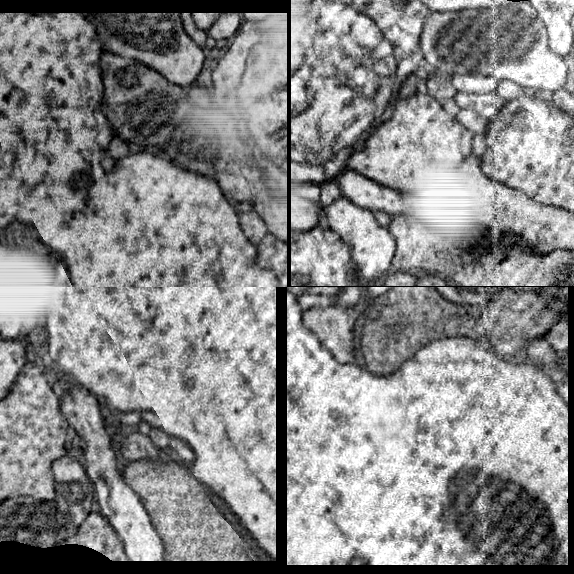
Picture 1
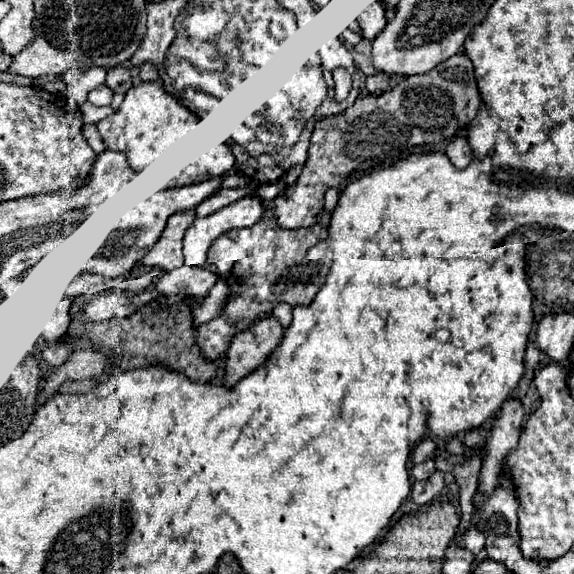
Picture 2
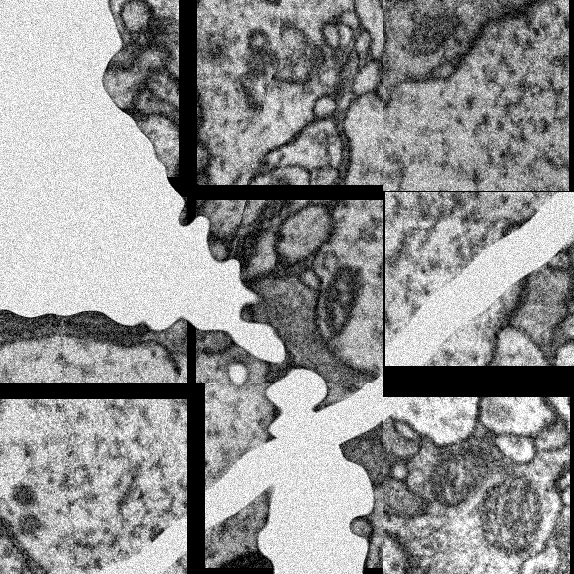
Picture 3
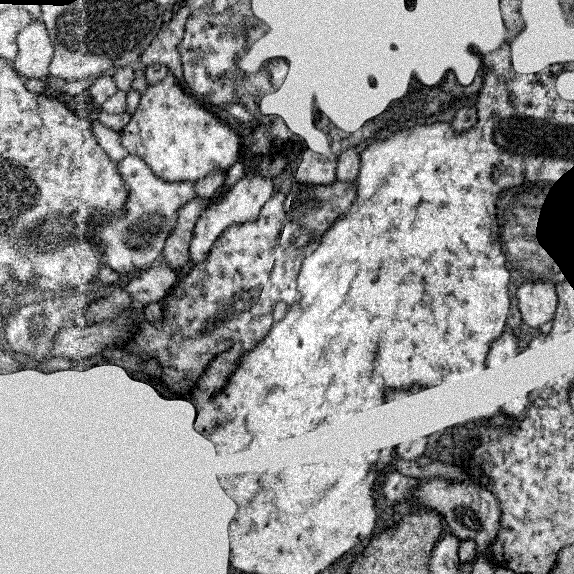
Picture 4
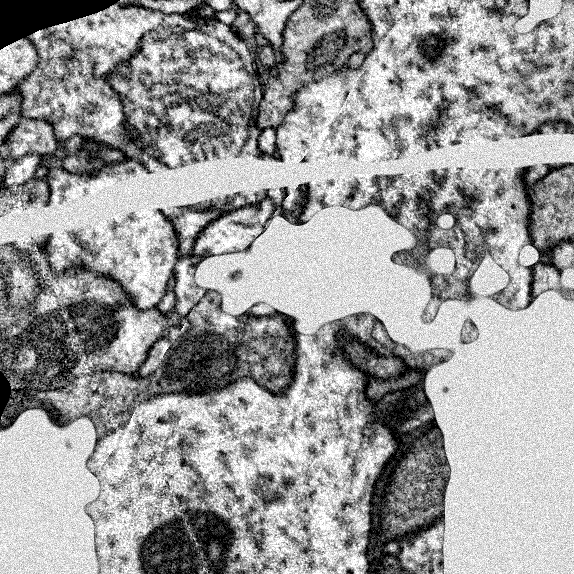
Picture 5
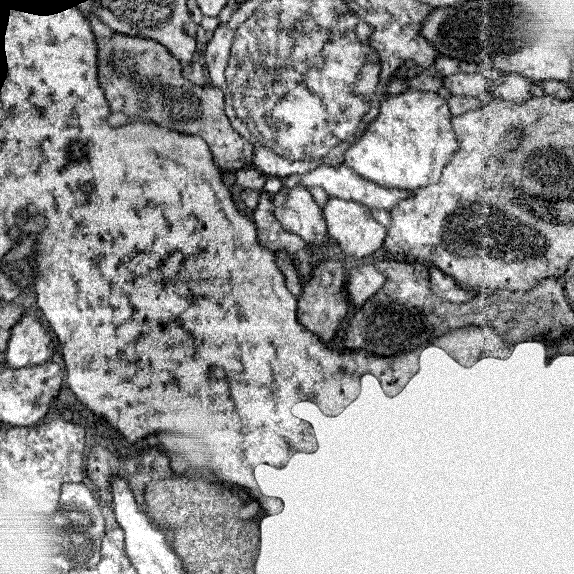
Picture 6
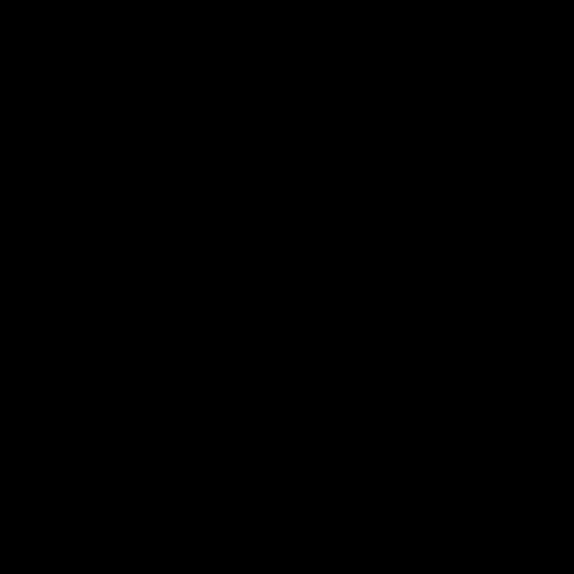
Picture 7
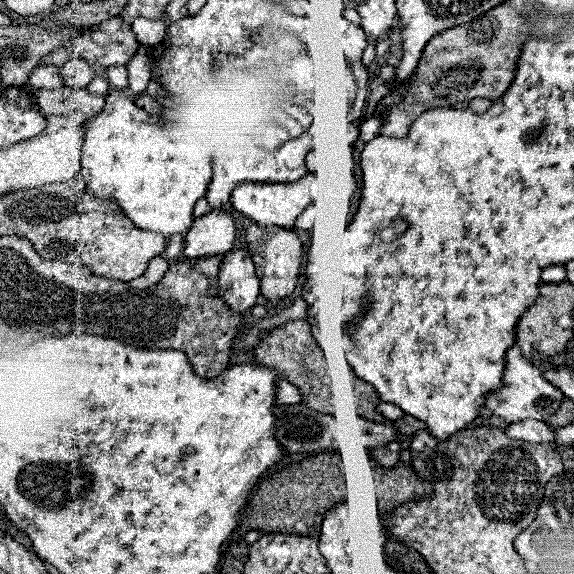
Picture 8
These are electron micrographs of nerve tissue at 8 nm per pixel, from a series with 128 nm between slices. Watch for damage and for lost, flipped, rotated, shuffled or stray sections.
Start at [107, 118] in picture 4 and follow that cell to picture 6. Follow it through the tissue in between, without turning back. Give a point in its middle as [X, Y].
[458, 106]

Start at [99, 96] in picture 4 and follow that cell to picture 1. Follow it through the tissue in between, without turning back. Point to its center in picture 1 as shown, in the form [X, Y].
[476, 84]

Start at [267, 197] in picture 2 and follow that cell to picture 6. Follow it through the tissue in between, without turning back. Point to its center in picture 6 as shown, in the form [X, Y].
[339, 182]

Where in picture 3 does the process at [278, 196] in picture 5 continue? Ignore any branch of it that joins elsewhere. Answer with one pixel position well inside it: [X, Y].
[326, 106]

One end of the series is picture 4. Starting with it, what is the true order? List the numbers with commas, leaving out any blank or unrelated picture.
4, 2, 1, 6, 5, 8, 3

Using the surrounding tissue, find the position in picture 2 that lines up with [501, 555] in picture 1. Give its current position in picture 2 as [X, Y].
[98, 563]

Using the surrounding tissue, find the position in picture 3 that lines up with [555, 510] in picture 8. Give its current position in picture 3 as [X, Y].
[552, 534]

